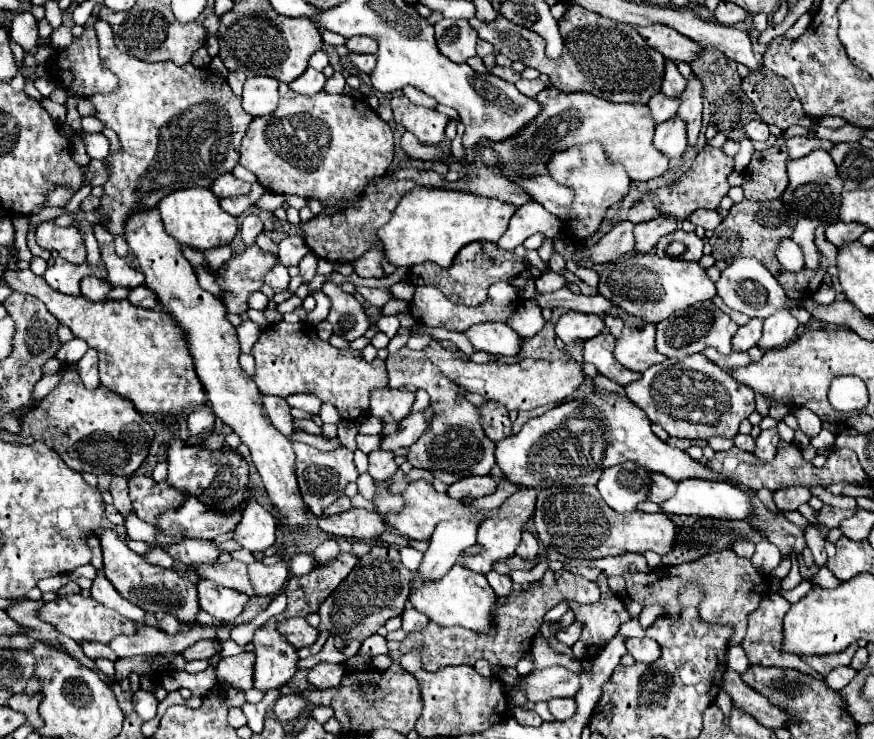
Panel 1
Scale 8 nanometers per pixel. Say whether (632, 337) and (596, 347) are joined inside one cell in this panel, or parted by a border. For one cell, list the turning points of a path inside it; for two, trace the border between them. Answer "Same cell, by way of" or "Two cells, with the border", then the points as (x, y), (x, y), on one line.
Two cells, with the border (616, 339), (613, 354), (617, 358), (618, 363), (621, 363), (630, 371), (642, 373)

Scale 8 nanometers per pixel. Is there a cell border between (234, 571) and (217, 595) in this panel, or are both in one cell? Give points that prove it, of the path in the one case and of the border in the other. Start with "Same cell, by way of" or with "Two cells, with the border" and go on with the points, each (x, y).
Two cells, with the border (201, 578), (205, 580), (210, 580), (212, 583), (225, 586), (225, 588), (231, 588), (231, 590), (245, 593), (245, 596), (248, 596), (250, 598)

